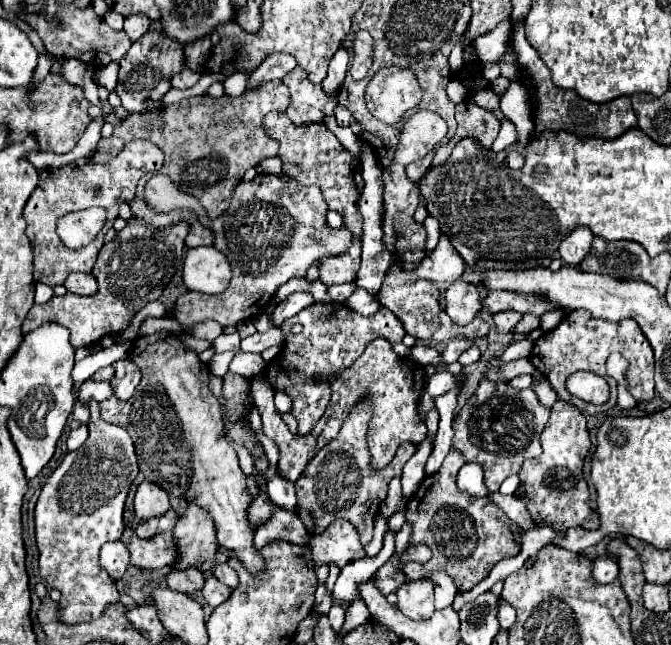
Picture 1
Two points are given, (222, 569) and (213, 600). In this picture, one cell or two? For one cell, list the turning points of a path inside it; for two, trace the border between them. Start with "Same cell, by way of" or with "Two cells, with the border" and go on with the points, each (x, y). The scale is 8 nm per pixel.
Two cells, with the border (210, 574), (214, 575), (220, 582), (222, 582), (222, 584), (225, 584), (226, 586), (229, 586), (232, 589)

